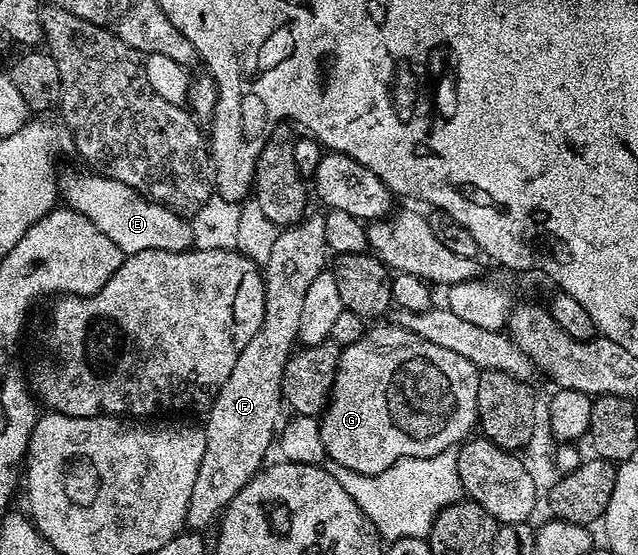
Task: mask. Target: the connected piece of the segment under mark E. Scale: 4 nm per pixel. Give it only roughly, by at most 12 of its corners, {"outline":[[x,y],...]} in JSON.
{"outline":[[70,177],[60,193],[124,255],[187,251],[185,217],[123,182]]}

